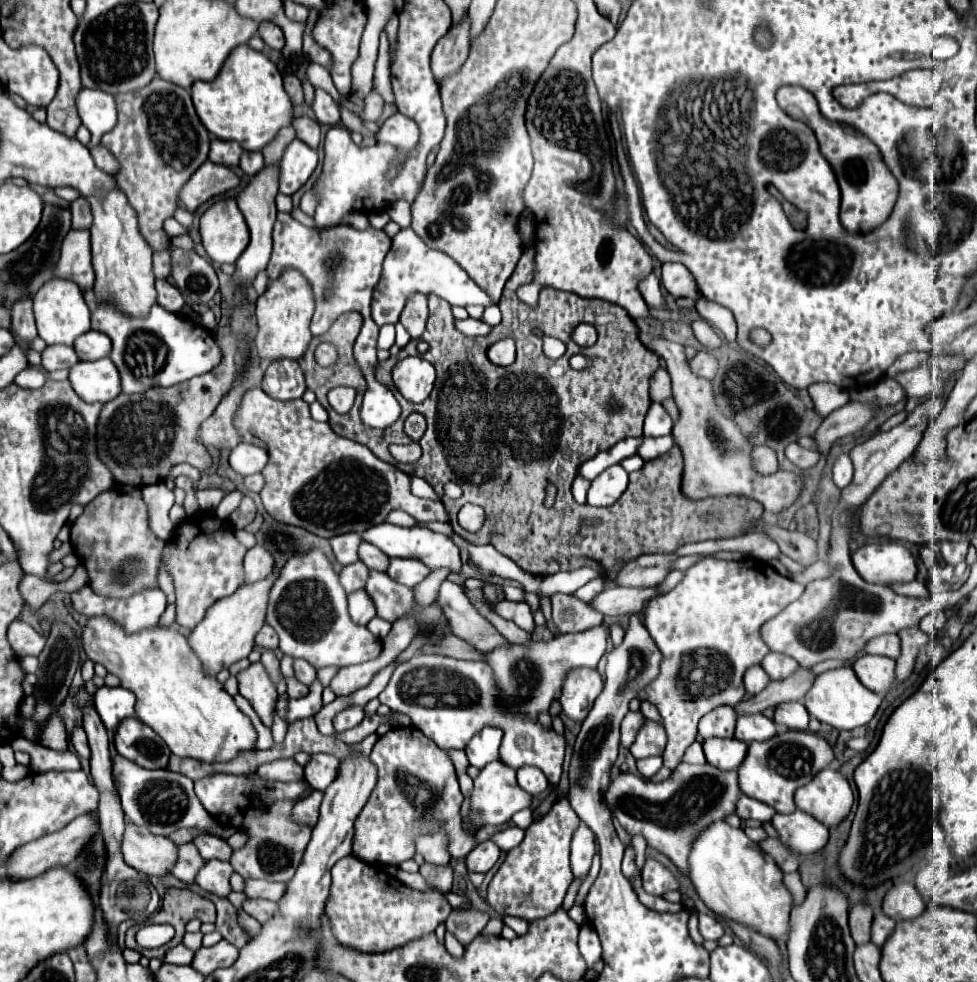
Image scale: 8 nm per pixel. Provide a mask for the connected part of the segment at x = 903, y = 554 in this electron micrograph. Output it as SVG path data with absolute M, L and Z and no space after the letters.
M895 541L869 543L853 553L853 565L867 583L907 583L917 577L913 553Z

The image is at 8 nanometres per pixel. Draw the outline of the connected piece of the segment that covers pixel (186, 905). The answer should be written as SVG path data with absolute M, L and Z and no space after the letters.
M167 889L165 897L163 897L163 907L155 915L151 915L145 923L169 923L175 927L175 937L159 949L143 949L135 941L135 933L139 927L131 927L127 931L125 945L129 949L139 951L147 959L155 957L155 959L163 961L165 953L181 943L183 933L185 933L185 925L191 919L201 919L203 923L207 923L207 921L213 923L215 921L215 905L209 899L193 893L191 889Z

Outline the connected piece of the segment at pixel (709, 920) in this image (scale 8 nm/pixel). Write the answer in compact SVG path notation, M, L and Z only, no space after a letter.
M699 915L699 933L705 939L719 939L725 933L725 927L719 919L711 917L711 915Z

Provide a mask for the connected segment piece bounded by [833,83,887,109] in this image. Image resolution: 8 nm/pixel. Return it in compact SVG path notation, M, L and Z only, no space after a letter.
M877 83L841 85L841 87L835 87L835 89L833 89L833 95L835 95L835 99L837 99L843 107L855 109L855 107L859 107L859 105L863 103L865 97L869 97L869 95L875 93L877 89L885 89L885 91L887 91L887 85L883 85L883 83L879 83L879 87L877 87Z

